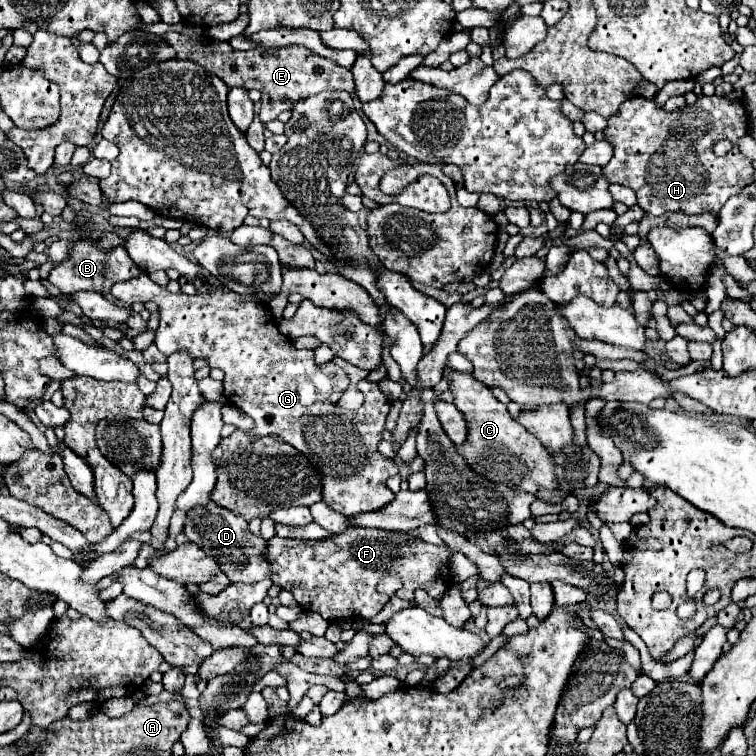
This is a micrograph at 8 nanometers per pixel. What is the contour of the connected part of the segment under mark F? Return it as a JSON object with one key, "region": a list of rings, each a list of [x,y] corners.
{"region":[[[357,527],[349,529],[345,533],[337,533],[325,541],[303,541],[303,539],[283,539],[283,537],[273,537],[267,541],[267,551],[265,559],[269,559],[269,565],[273,567],[271,581],[279,585],[281,589],[293,593],[297,603],[301,605],[303,611],[313,611],[319,613],[327,621],[337,621],[337,619],[357,619],[357,617],[373,617],[377,615],[383,605],[389,601],[387,595],[377,593],[377,583],[385,573],[397,573],[403,577],[403,589],[399,589],[397,597],[405,601],[413,601],[415,589],[425,589],[433,599],[441,599],[445,591],[451,585],[449,577],[449,553],[445,547],[429,545],[419,539],[409,537],[407,533],[399,531],[385,531],[385,529],[367,529],[367,527]]]}

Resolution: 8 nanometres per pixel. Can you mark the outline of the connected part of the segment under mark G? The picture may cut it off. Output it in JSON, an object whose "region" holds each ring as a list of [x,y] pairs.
{"region":[[[147,273],[141,277],[129,279],[125,283],[115,283],[111,287],[111,295],[119,299],[121,303],[147,303],[153,301],[159,307],[161,323],[155,335],[155,345],[163,355],[171,355],[173,351],[187,351],[193,355],[193,359],[205,359],[209,367],[217,367],[225,373],[223,387],[225,387],[225,399],[227,403],[235,405],[239,411],[253,417],[255,427],[249,431],[255,439],[265,435],[277,435],[285,443],[293,445],[297,451],[301,451],[323,475],[323,501],[333,507],[335,511],[353,517],[359,513],[377,511],[385,505],[389,505],[395,499],[395,493],[389,491],[385,485],[385,479],[389,475],[397,475],[397,465],[377,453],[377,445],[381,443],[381,433],[385,431],[385,419],[389,413],[389,399],[379,391],[377,383],[359,381],[359,389],[365,395],[365,403],[359,411],[347,411],[339,407],[339,399],[343,391],[349,385],[347,373],[337,367],[333,361],[317,365],[315,355],[309,349],[295,349],[293,343],[279,333],[275,325],[275,317],[271,315],[267,303],[255,301],[251,295],[239,295],[233,293],[227,287],[213,287],[209,281],[201,281],[201,287],[197,287],[195,295],[185,293],[169,293],[167,289],[159,287],[149,279]]]}

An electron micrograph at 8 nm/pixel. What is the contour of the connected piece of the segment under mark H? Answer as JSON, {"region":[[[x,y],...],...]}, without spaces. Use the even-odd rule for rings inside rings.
{"region":[[[631,97],[619,107],[613,119],[607,119],[605,139],[613,145],[615,155],[603,167],[603,175],[609,183],[631,187],[637,193],[637,205],[655,217],[667,211],[719,215],[729,197],[753,183],[755,169],[737,147],[737,141],[747,133],[747,121],[745,105],[739,99],[699,97],[693,105],[667,113],[649,99]],[[721,139],[733,143],[725,157],[713,153],[713,145]]]}

